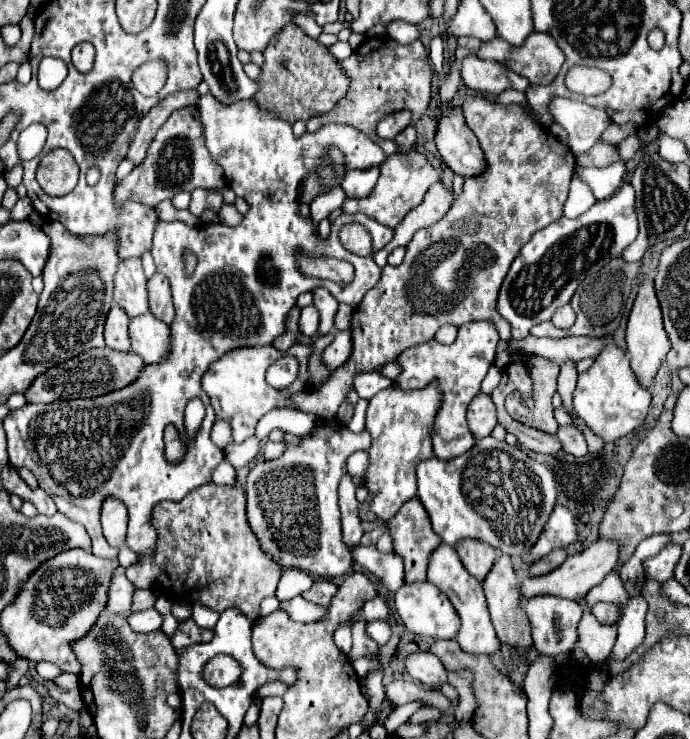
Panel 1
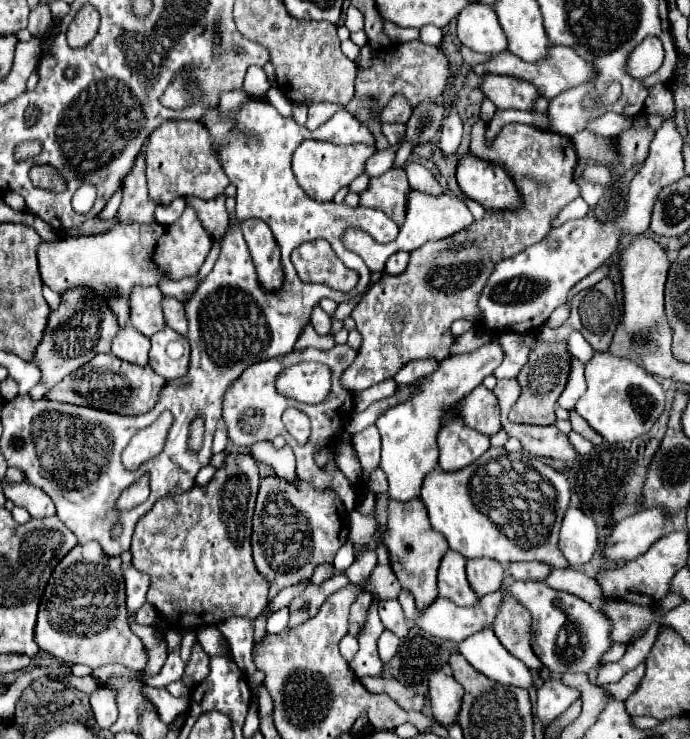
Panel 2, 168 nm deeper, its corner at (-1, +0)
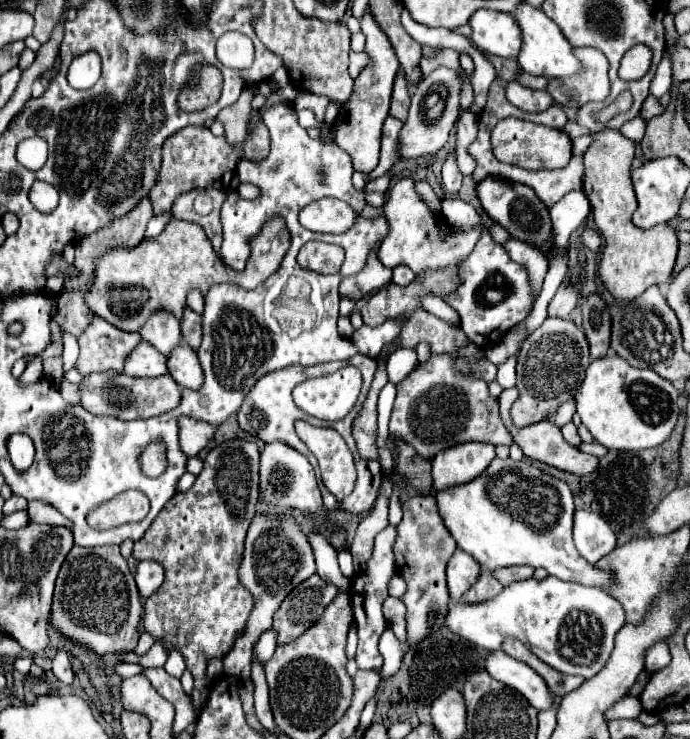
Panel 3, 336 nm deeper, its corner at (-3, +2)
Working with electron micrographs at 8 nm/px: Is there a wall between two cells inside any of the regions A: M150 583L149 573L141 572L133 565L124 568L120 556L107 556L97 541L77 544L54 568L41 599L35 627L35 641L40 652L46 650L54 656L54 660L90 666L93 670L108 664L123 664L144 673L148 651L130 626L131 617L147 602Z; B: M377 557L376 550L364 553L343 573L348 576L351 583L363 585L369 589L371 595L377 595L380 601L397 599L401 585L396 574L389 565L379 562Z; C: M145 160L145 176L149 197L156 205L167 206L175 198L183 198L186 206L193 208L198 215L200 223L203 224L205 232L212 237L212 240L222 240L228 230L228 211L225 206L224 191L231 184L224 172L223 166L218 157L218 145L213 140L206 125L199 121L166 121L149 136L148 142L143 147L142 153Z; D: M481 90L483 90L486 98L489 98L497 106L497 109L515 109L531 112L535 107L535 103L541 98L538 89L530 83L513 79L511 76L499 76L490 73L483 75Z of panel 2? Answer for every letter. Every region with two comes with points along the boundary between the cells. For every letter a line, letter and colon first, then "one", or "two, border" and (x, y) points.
A: two, border (124, 568), (122, 575), (125, 603), (130, 617)
B: two, border (378, 561), (373, 567), (365, 586)
C: two, border (223, 194), (208, 199), (199, 198), (195, 195), (186, 195), (184, 197)
D: one

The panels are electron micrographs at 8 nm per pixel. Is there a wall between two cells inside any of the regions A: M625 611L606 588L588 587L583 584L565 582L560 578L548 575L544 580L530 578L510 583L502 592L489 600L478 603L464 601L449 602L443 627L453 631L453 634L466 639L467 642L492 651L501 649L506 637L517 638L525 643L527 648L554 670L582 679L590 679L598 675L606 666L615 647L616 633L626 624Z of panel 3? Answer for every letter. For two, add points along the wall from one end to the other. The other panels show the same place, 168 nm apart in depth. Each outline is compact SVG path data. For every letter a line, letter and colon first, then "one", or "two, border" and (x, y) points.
A: one

